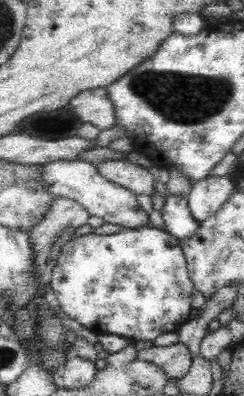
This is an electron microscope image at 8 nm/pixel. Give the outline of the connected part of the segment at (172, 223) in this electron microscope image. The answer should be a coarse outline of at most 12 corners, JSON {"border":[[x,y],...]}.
{"border":[[169,196],[161,206],[167,232],[181,242],[199,228],[189,198]]}

